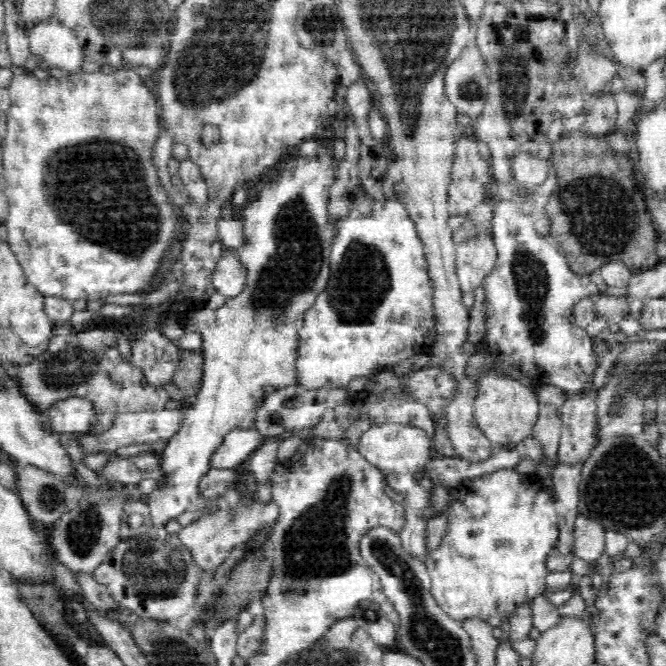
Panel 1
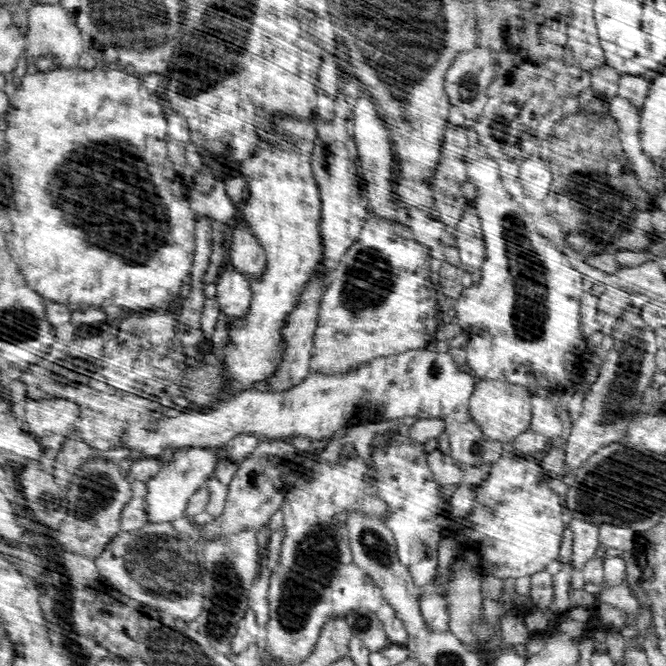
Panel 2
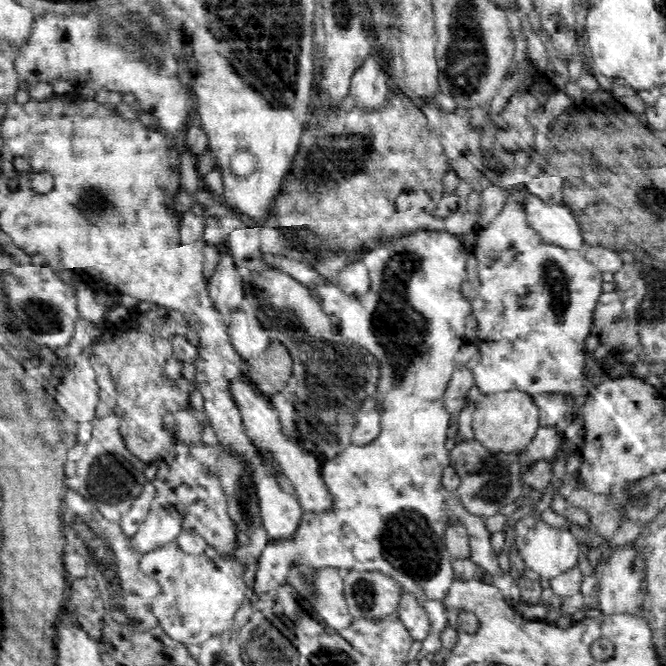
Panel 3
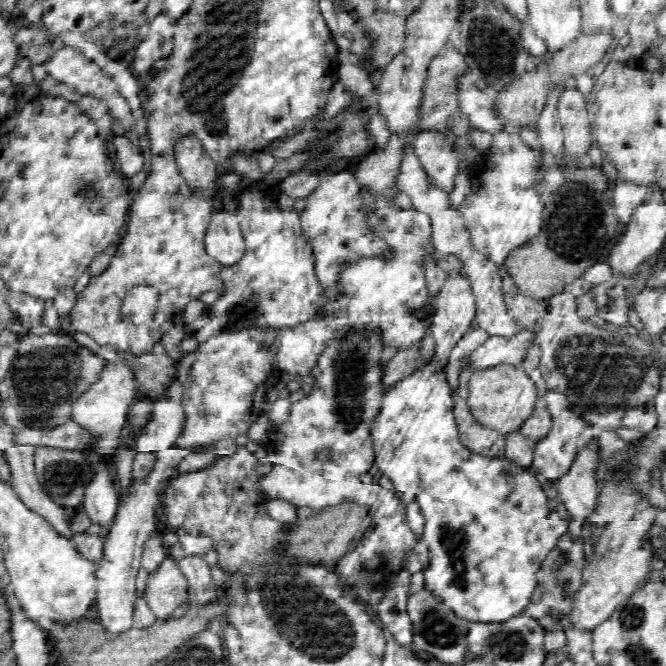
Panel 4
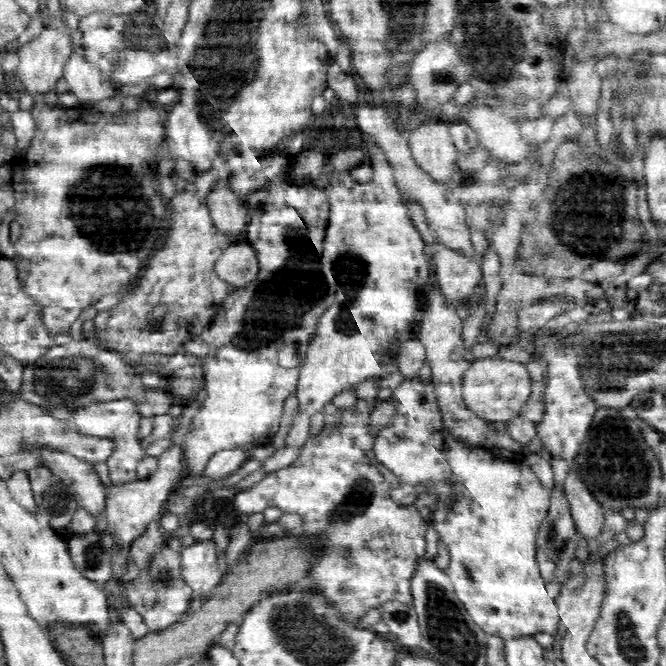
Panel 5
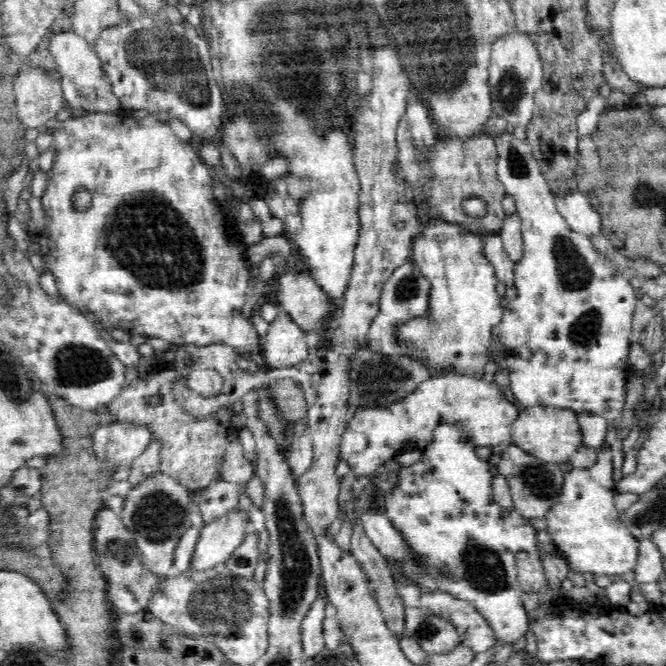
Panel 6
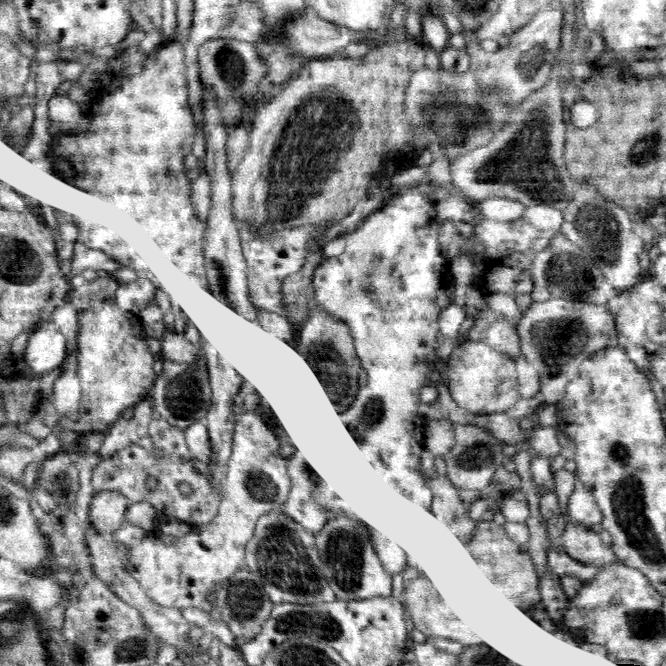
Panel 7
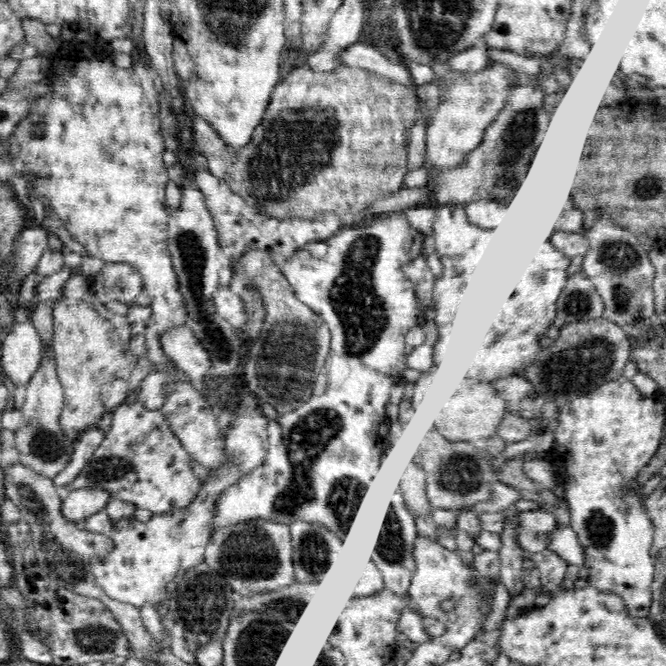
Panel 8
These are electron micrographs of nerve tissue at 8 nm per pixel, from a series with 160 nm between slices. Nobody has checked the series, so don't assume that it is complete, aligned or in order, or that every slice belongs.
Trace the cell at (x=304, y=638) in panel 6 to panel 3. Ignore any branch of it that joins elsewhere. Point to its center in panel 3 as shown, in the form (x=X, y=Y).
(x=391, y=514)

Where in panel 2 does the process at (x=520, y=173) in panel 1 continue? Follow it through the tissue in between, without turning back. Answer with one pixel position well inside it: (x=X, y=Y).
(x=536, y=176)

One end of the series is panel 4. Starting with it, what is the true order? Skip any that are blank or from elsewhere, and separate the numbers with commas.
4, 5, 1, 2, 6, 3, 8, 7

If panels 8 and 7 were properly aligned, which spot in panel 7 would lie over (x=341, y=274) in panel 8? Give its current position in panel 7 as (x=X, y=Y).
(x=359, y=260)

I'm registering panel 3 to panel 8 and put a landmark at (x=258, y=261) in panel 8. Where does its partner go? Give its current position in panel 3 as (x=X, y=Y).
(x=288, y=301)

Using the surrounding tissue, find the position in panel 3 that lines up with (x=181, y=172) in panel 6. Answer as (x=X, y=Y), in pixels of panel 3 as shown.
(x=130, y=137)

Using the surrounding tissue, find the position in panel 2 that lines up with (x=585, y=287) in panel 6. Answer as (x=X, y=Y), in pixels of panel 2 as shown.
(x=534, y=273)

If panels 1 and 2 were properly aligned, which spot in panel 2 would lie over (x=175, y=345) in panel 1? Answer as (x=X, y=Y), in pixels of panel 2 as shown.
(x=174, y=349)

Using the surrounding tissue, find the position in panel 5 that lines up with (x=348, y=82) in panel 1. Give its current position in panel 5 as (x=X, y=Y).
(x=331, y=79)

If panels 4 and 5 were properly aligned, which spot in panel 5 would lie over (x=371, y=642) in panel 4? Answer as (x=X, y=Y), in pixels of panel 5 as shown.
(x=381, y=643)

